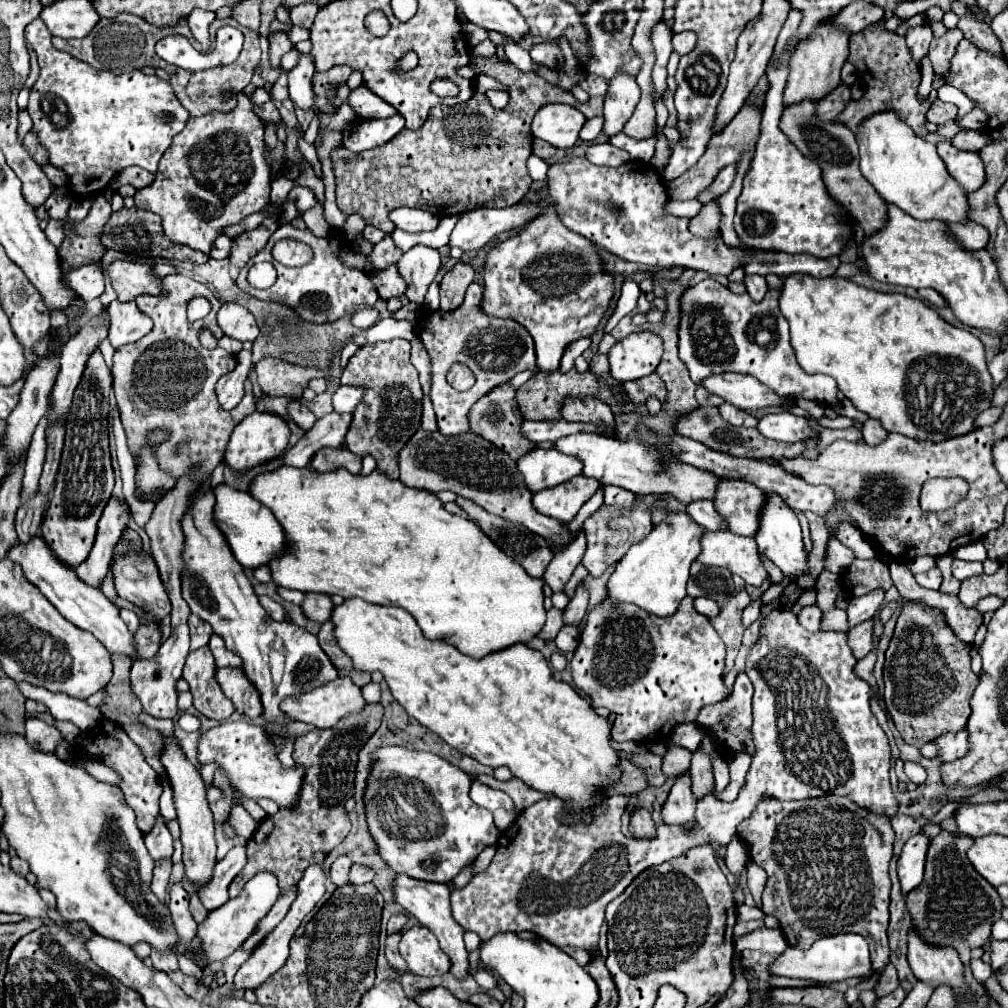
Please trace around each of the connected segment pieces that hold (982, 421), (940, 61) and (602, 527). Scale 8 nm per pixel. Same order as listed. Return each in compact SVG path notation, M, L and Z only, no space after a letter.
M989 408L985 412L981 412L977 418L975 418L975 426L985 426L985 424L993 424L997 422L997 416L1001 414L1001 408Z
M951 28L947 30L945 38L935 38L931 42L931 48L929 48L929 58L933 62L933 68L937 74L941 76L947 76L951 72L951 58L955 54L955 48L957 44L961 42L963 38L963 32L959 28Z
M637 500L637 504L633 508L617 508L617 506L603 504L593 516L589 516L589 520L585 520L585 528L583 528L583 532L587 536L587 550L583 556L583 566L587 568L589 576L593 576L593 578L601 576L609 566L613 566L613 564L617 564L617 560L621 560L621 556L627 552L627 548L641 542L651 530L653 530L651 512L641 500Z

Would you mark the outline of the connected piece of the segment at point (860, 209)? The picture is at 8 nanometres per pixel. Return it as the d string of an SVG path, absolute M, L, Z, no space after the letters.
M807 98L797 104L783 106L779 128L803 156L817 160L817 164L821 166L823 182L825 182L829 194L837 202L841 202L841 206L845 206L845 210L861 224L865 234L871 234L871 232L875 232L875 228L885 226L887 206L885 206L883 198L877 194L877 190L859 172L859 152L857 152L855 134L845 124L841 124L841 122L837 124L833 120L821 120L817 116L817 102Z

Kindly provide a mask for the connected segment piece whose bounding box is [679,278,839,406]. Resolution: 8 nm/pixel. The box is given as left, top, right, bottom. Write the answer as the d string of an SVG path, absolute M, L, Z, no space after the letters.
M707 278L705 282L699 282L695 286L689 286L681 298L679 298L679 358L685 362L691 380L699 384L703 378L711 374L723 374L723 372L739 372L739 374L749 374L755 376L761 384L771 388L775 394L785 396L785 398L807 398L813 402L819 402L823 406L835 406L839 388L837 382L831 376L823 374L805 374L801 366L797 364L791 340L789 340L789 324L785 316L779 312L777 304L779 292L767 292L765 300L753 302L749 294L733 294L727 286L719 284L713 278Z

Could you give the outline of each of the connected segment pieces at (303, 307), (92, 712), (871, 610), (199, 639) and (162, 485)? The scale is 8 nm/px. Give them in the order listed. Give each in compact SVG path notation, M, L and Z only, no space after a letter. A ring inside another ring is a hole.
M283 224L279 226L279 230L269 238L267 246L257 254L253 256L247 266L239 272L239 278L235 280L237 286L259 298L259 300L265 300L265 302L279 302L279 304L285 304L289 308L293 308L303 320L307 322L313 322L313 324L327 324L327 322L335 322L347 314L353 312L355 306L373 306L377 302L377 288L373 286L371 282L371 276L363 270L357 270L357 268L349 268L345 266L339 256L341 254L341 240L339 240L339 234L329 234L325 238L317 238L309 228L305 230L297 230L293 228L291 224ZM283 238L293 238L293 240L299 240L299 242L305 242L308 246L311 246L315 258L307 264L307 266L301 266L301 268L295 268L295 270L281 270L281 264L273 260L271 256L271 248L277 240L283 240ZM257 262L271 262L277 270L277 282L267 288L267 290L255 290L247 284L247 272L253 264Z
M15 682L15 684L25 698L33 698L33 700L43 702L49 708L49 712L55 716L55 720L73 722L83 732L97 728L99 722L103 720L101 710L89 706L85 700L75 700L67 694L57 694L57 692L33 686L29 682Z
M875 588L863 596L857 596L857 598L851 598L849 600L849 606L847 606L847 616L849 616L849 628L861 624L863 620L875 616L875 612L879 610L879 606L883 604L883 598L885 598L885 590L881 588Z
M195 614L189 616L189 630L191 635L191 650L201 648L201 646L207 646L209 638L211 638L213 634L211 626L209 626L205 620L201 620L199 616L195 616Z
M141 452L141 464L137 466L137 486L141 494L149 494L155 490L171 490L175 486L175 478L169 474L163 474L157 466L157 460L153 458L153 452Z

